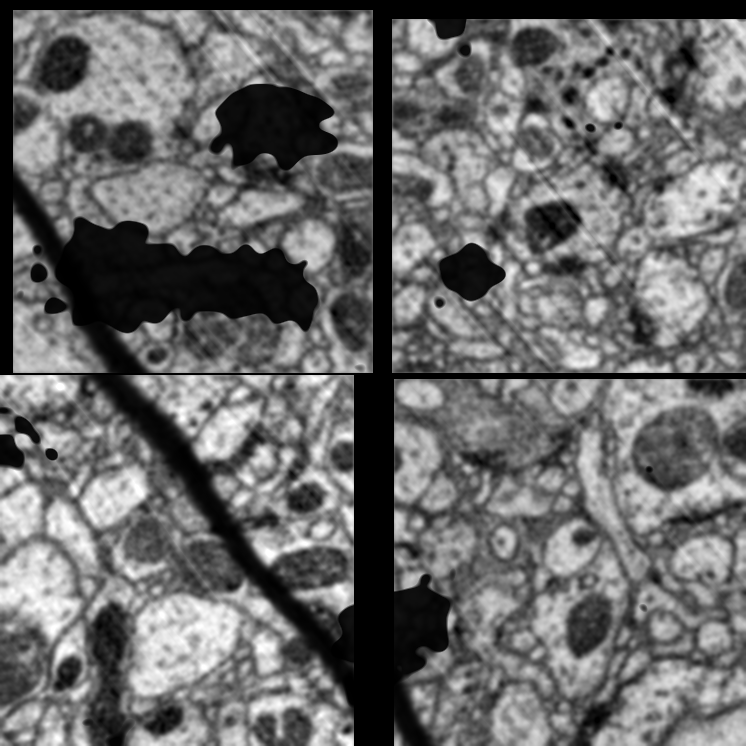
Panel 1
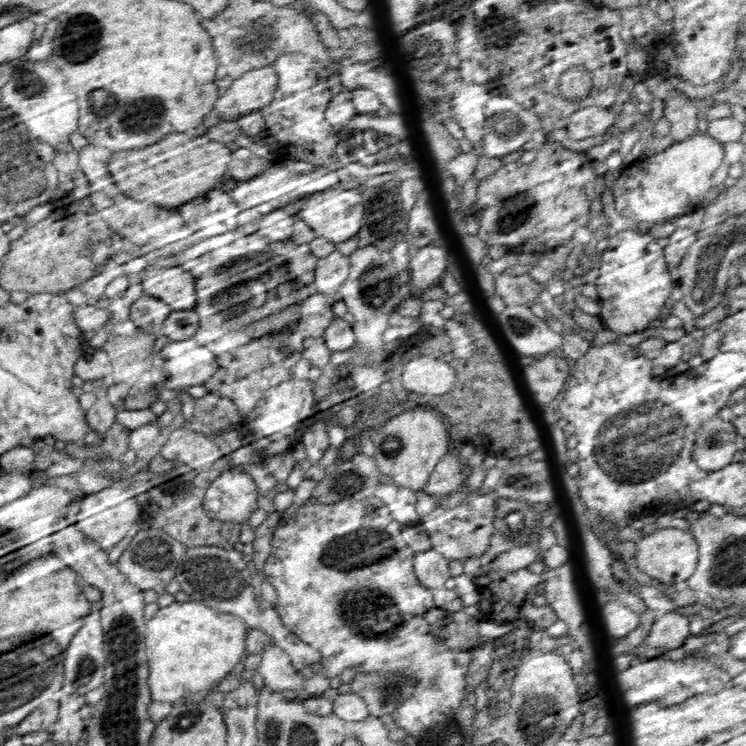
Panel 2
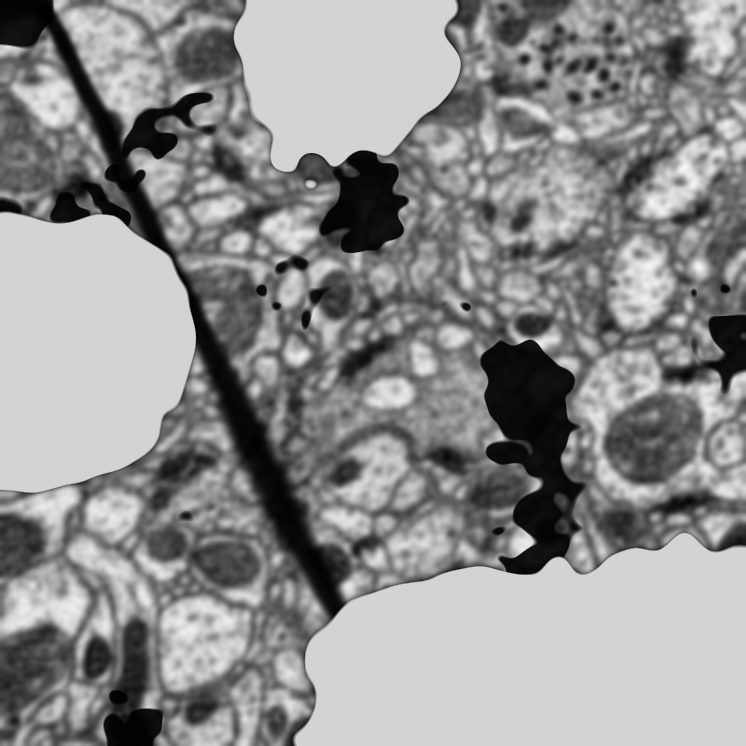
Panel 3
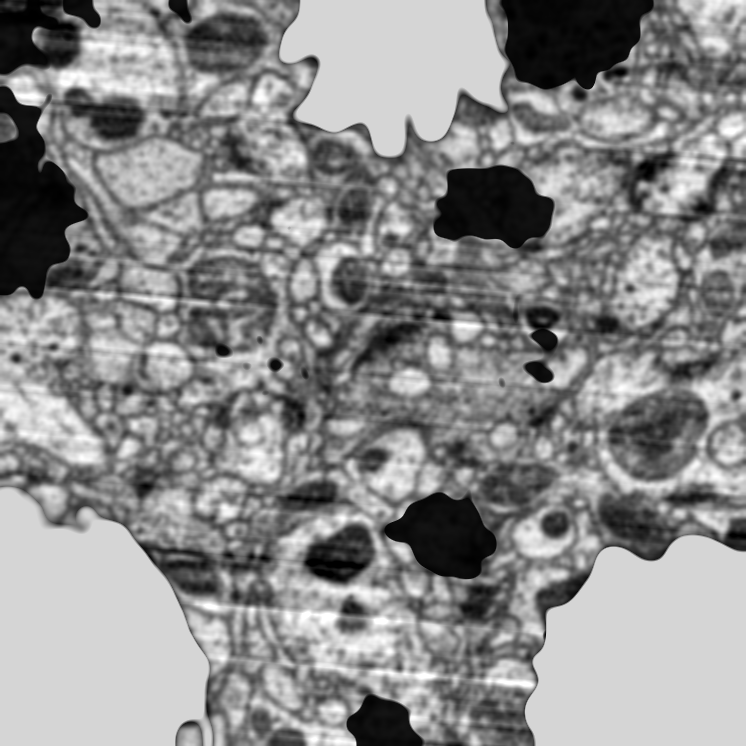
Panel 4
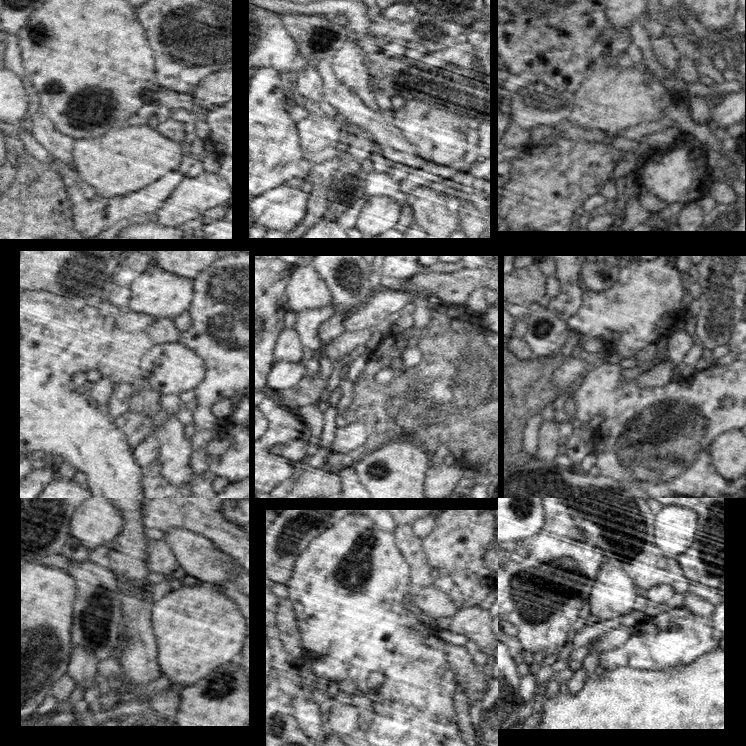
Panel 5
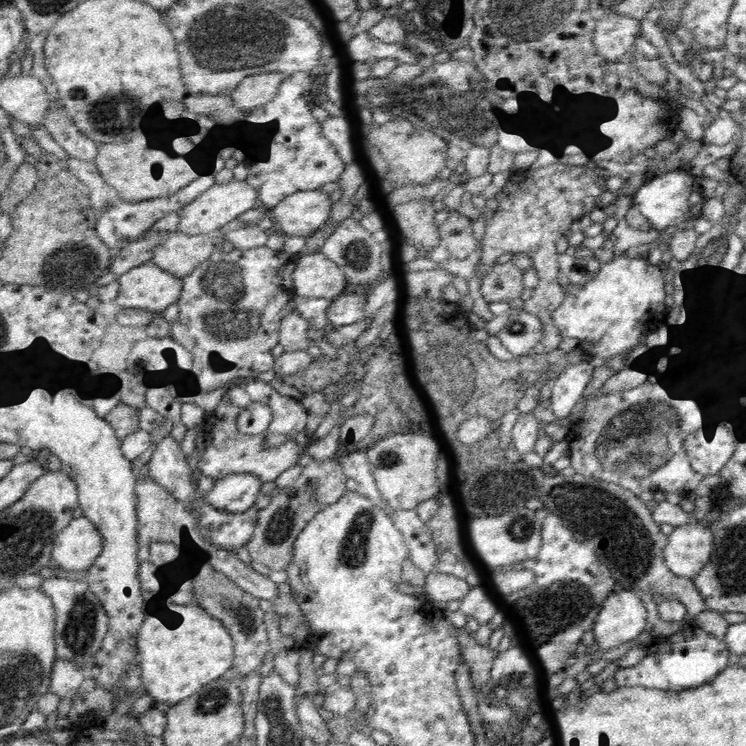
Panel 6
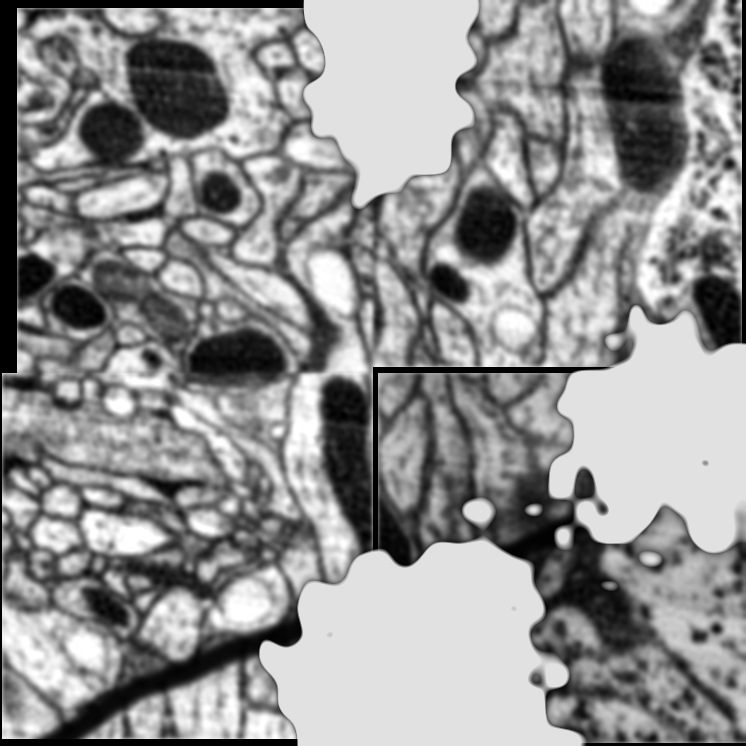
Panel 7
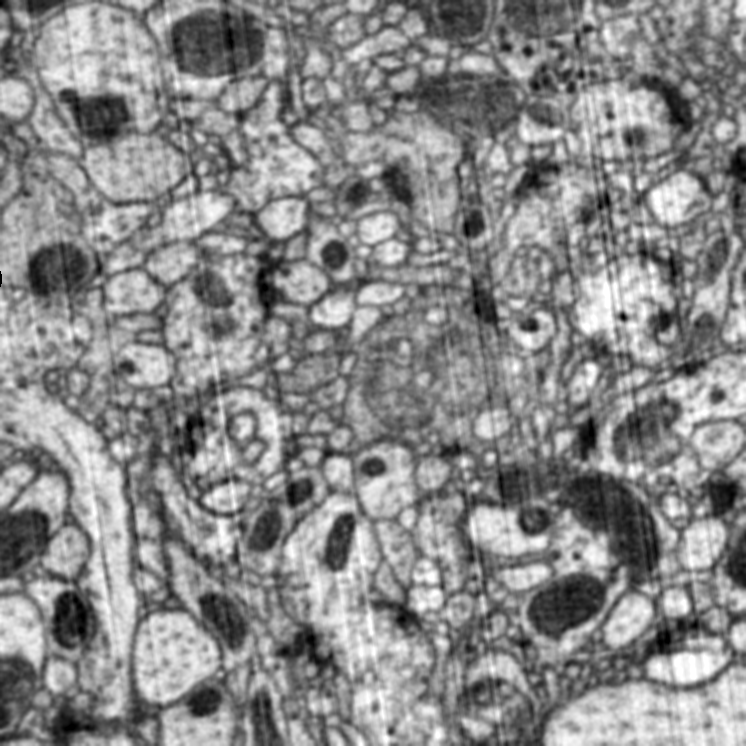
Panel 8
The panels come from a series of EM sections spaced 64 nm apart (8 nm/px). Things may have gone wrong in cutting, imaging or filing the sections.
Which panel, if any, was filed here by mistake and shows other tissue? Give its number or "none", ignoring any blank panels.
7

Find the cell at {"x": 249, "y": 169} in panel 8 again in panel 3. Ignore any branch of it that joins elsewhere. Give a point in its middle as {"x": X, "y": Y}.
{"x": 251, "y": 139}

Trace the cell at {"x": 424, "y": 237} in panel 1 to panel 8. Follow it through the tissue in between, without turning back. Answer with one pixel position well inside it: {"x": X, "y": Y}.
{"x": 376, "y": 228}

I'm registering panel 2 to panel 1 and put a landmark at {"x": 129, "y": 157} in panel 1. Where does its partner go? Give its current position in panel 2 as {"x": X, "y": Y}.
{"x": 151, "y": 131}

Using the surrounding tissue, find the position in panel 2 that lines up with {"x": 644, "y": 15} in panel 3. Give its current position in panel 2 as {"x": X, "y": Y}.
{"x": 636, "y": 16}

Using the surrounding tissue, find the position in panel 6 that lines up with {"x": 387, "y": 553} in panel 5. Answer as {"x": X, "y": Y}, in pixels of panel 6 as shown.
{"x": 388, "y": 535}

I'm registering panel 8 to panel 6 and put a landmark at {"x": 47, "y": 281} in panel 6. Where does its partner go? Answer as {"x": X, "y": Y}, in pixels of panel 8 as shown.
{"x": 38, "y": 284}

